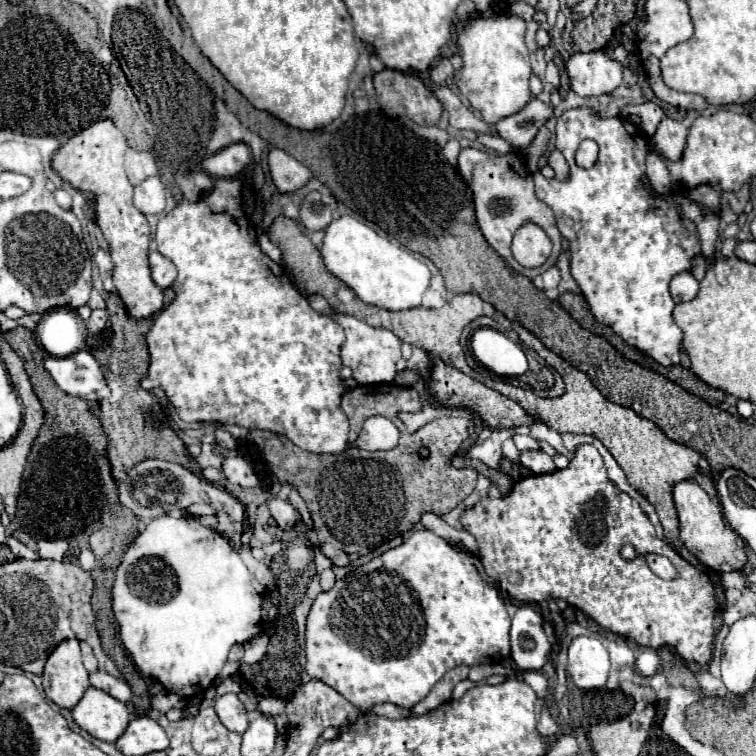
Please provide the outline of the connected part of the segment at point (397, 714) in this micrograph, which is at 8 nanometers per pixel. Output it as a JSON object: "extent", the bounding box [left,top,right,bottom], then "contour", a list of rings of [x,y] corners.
{"extent":[370,703,408,719],"contour":[[[392,703],[374,705],[370,711],[372,711],[372,713],[380,713],[382,717],[388,717],[388,719],[402,719],[402,717],[408,715],[406,709],[402,709],[402,707],[398,707],[398,705],[392,705]]]}

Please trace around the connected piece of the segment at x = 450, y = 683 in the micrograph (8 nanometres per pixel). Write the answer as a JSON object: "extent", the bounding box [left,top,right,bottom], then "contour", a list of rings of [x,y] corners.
{"extent":[410,665,470,717],"contour":[[[458,665],[456,669],[450,669],[448,673],[444,673],[444,677],[432,687],[432,691],[430,691],[420,703],[416,703],[416,705],[410,709],[410,715],[412,715],[412,717],[424,715],[424,713],[436,709],[438,705],[450,701],[450,699],[452,699],[452,689],[456,687],[458,681],[462,681],[462,679],[468,677],[468,671],[470,671],[468,665]]]}

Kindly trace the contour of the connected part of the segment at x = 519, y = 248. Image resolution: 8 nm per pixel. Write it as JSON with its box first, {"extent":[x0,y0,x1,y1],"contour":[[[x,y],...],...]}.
{"extent":[512,221,546,267],"contour":[[[526,221],[512,241],[514,259],[524,267],[540,267],[546,261],[546,233],[536,225]]]}

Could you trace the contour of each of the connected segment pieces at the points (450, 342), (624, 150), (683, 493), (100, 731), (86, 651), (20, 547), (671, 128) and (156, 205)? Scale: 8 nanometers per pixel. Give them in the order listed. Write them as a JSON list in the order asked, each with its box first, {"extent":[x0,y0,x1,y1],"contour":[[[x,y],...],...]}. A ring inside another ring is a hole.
[{"extent":[384,293,508,375],"contour":[[[466,293],[466,295],[456,295],[442,309],[416,307],[416,309],[408,309],[408,311],[386,311],[386,325],[384,327],[390,329],[390,331],[394,331],[394,335],[398,339],[402,339],[402,341],[406,341],[406,343],[410,343],[414,347],[420,347],[420,349],[428,351],[430,355],[442,359],[444,363],[458,367],[466,375],[472,375],[472,369],[468,367],[464,351],[460,347],[460,335],[462,335],[462,329],[470,321],[474,321],[474,319],[478,319],[482,315],[498,319],[500,323],[508,323],[508,319],[502,313],[498,313],[490,303],[482,301],[474,293]]]},{"extent":[532,109,702,367],"contour":[[[570,109],[570,111],[566,111],[566,113],[562,113],[562,117],[560,117],[560,119],[558,119],[558,125],[556,125],[556,149],[558,149],[558,151],[562,151],[562,155],[564,155],[564,157],[566,157],[566,161],[568,161],[568,165],[570,165],[570,177],[568,177],[568,179],[566,179],[566,181],[554,181],[554,179],[546,179],[546,177],[542,177],[542,173],[540,173],[540,171],[538,171],[538,173],[534,173],[534,175],[532,175],[532,177],[534,177],[534,191],[536,191],[536,197],[538,197],[538,199],[540,199],[540,201],[544,201],[544,203],[546,203],[546,205],[548,205],[548,207],[550,207],[550,209],[552,209],[552,211],[554,211],[554,217],[556,217],[556,223],[558,223],[558,229],[560,229],[560,233],[562,233],[562,237],[566,237],[566,239],[568,239],[568,243],[570,243],[570,269],[572,269],[572,275],[574,275],[574,279],[576,279],[576,283],[578,283],[578,285],[580,285],[580,289],[582,289],[582,293],[584,293],[584,297],[586,297],[586,301],[588,301],[588,305],[590,305],[590,311],[592,311],[592,313],[594,313],[594,317],[596,317],[596,319],[598,319],[598,321],[600,321],[600,323],[604,323],[604,325],[608,325],[608,327],[612,327],[612,331],[614,331],[614,333],[618,333],[618,335],[620,335],[620,337],[622,337],[622,339],[624,339],[624,341],[626,341],[626,343],[628,343],[628,345],[632,345],[632,347],[636,347],[636,349],[638,349],[638,351],[642,351],[642,353],[646,353],[646,355],[648,355],[648,357],[652,357],[652,359],[654,359],[654,361],[658,361],[658,363],[662,363],[662,365],[664,365],[664,367],[670,367],[670,365],[678,365],[678,363],[680,363],[680,345],[682,345],[682,331],[680,331],[680,329],[678,329],[678,325],[676,325],[676,323],[674,323],[674,321],[672,321],[672,297],[670,297],[670,291],[668,291],[668,283],[670,283],[670,279],[672,279],[672,277],[674,277],[674,275],[676,275],[676,273],[680,273],[680,271],[690,271],[690,267],[692,267],[692,263],[690,263],[690,261],[692,261],[692,257],[694,257],[694,256],[695,256],[695,255],[698,255],[698,254],[701,254],[701,253],[702,253],[702,252],[701,252],[701,251],[700,251],[700,242],[699,242],[699,238],[698,238],[698,237],[696,237],[696,227],[694,227],[694,223],[692,223],[692,221],[688,221],[688,219],[684,219],[684,217],[682,217],[682,215],[680,215],[680,211],[678,211],[678,207],[676,207],[676,205],[672,205],[672,203],[670,203],[670,201],[664,201],[664,199],[660,199],[660,197],[656,197],[656,195],[652,195],[652,193],[648,193],[648,191],[644,191],[644,189],[642,189],[642,187],[640,187],[640,177],[642,177],[642,175],[644,175],[644,171],[646,171],[646,155],[648,155],[648,141],[646,141],[646,133],[644,133],[644,131],[642,131],[642,129],[640,129],[640,127],[636,127],[636,125],[634,125],[634,123],[630,123],[630,121],[626,121],[626,119],[624,119],[624,117],[612,117],[612,119],[600,119],[600,117],[596,117],[596,115],[594,115],[594,111],[592,111],[592,109]],[[582,139],[594,139],[594,141],[596,141],[596,143],[598,143],[598,147],[600,147],[600,153],[598,153],[598,161],[596,161],[596,165],[594,165],[594,167],[590,167],[590,169],[582,169],[582,167],[576,167],[576,163],[574,163],[574,153],[576,153],[576,149],[578,149],[578,145],[580,145],[580,141],[582,141]],[[674,247],[676,247],[676,249],[680,249],[680,259],[678,259],[678,263],[676,263],[676,261],[672,261],[672,253],[674,253],[674,251],[672,251],[672,249],[674,249]],[[672,263],[676,263],[676,265],[680,265],[680,269],[672,269]]]},{"extent":[674,479,746,573],"contour":[[[692,479],[680,481],[674,485],[674,503],[678,509],[678,519],[680,519],[680,541],[686,545],[690,553],[694,553],[702,565],[710,567],[716,573],[726,573],[726,571],[738,571],[746,563],[746,545],[742,537],[726,525],[722,517],[720,503],[708,497],[708,493]]]},{"extent":[72,687,130,743],"contour":[[[88,687],[84,697],[72,709],[74,721],[100,741],[114,743],[130,723],[126,703],[114,699],[102,689]]]},{"extent":[80,641,98,673],"contour":[[[82,641],[80,647],[82,647],[82,661],[84,661],[84,667],[86,667],[90,673],[94,673],[94,671],[98,669],[98,663],[96,663],[96,657],[94,657],[90,645],[88,645],[86,641]]]},{"extent":[8,537,40,561],"contour":[[[10,537],[10,539],[8,539],[8,547],[10,547],[10,551],[12,551],[16,557],[24,557],[24,559],[32,559],[32,561],[40,559],[40,555],[38,555],[36,551],[28,549],[24,543],[20,543],[20,541],[18,541],[18,539],[14,539],[14,537]]]},{"extent":[652,117,688,161],"contour":[[[664,117],[658,125],[652,141],[660,155],[664,155],[670,161],[678,161],[686,147],[686,137],[688,137],[688,129],[680,121]]]},{"extent":[134,177,166,215],"contour":[[[148,177],[140,185],[134,187],[134,205],[144,215],[162,213],[166,207],[166,187],[160,177]]]}]

